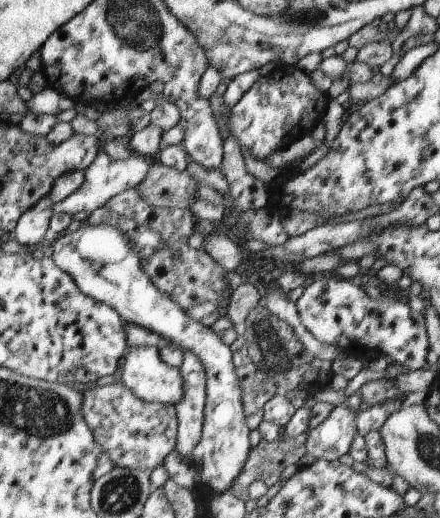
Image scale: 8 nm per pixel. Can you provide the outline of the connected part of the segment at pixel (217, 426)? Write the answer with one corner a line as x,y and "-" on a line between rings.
85,223
76,231
67,232
53,240
53,263
71,277
83,295
109,305
124,323
133,323
143,329
159,333
173,346
195,353
205,371
205,405
198,451
201,457
200,482
214,493
225,492
243,467
249,455
248,427
241,405
242,391
234,372
232,353
228,345
209,327
189,319
173,299
161,293
143,273
139,258
133,251
133,242
110,223

